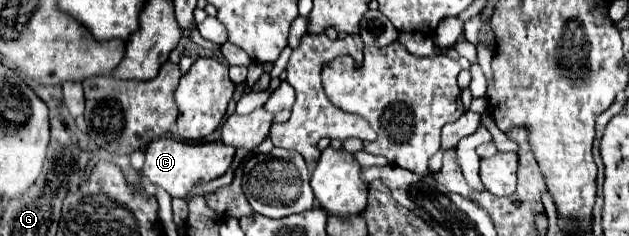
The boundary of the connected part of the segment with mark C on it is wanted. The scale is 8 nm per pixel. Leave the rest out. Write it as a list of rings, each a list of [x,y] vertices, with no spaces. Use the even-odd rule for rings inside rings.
[[[161,137],[149,143],[149,147],[145,149],[145,165],[141,169],[141,175],[149,179],[153,185],[163,187],[171,197],[187,197],[197,183],[209,183],[221,177],[229,169],[233,155],[235,155],[235,149],[223,143],[187,145],[171,137]]]

